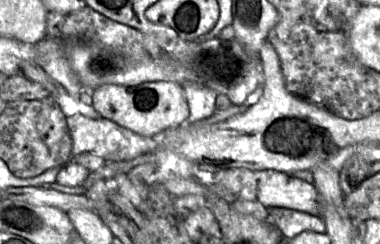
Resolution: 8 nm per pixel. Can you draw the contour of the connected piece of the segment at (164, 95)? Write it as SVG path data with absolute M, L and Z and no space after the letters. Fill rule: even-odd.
M152 81L138 84L107 84L92 91L93 107L105 119L143 137L152 137L162 131L187 122L189 107L183 86L170 81Z

